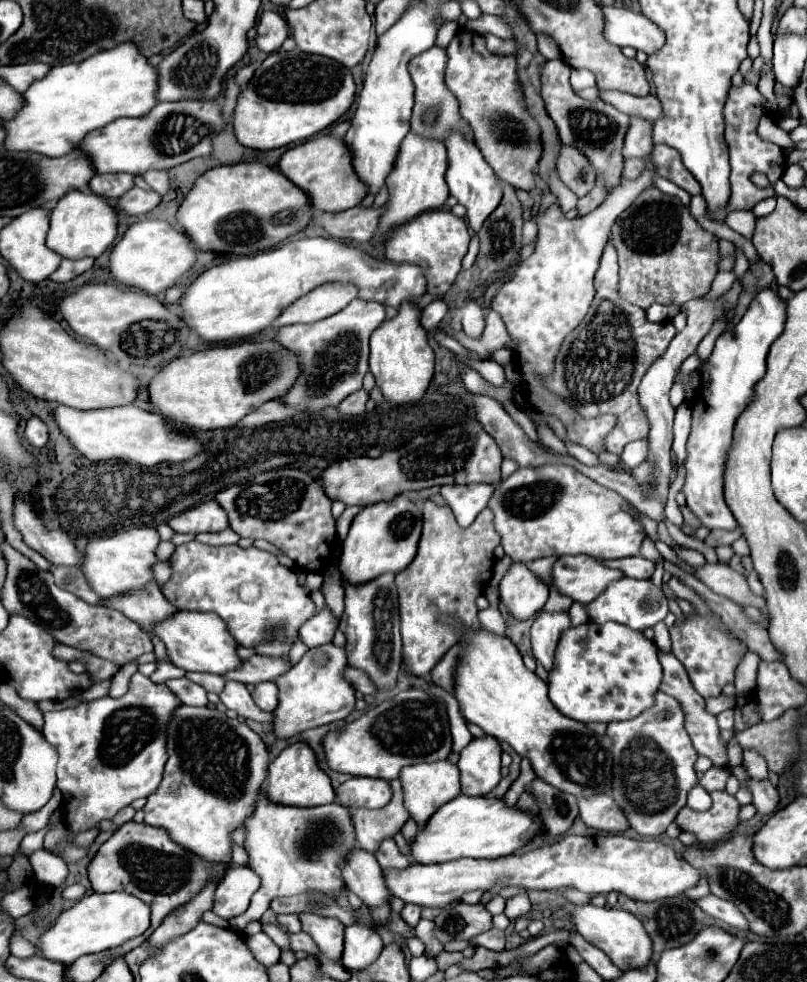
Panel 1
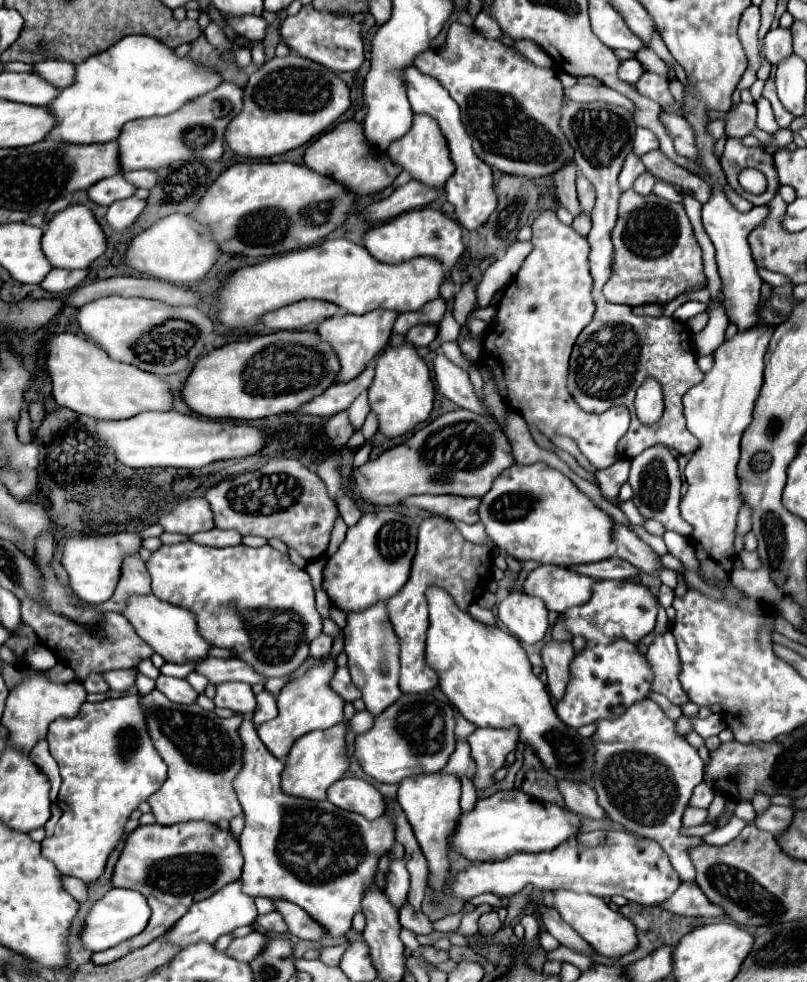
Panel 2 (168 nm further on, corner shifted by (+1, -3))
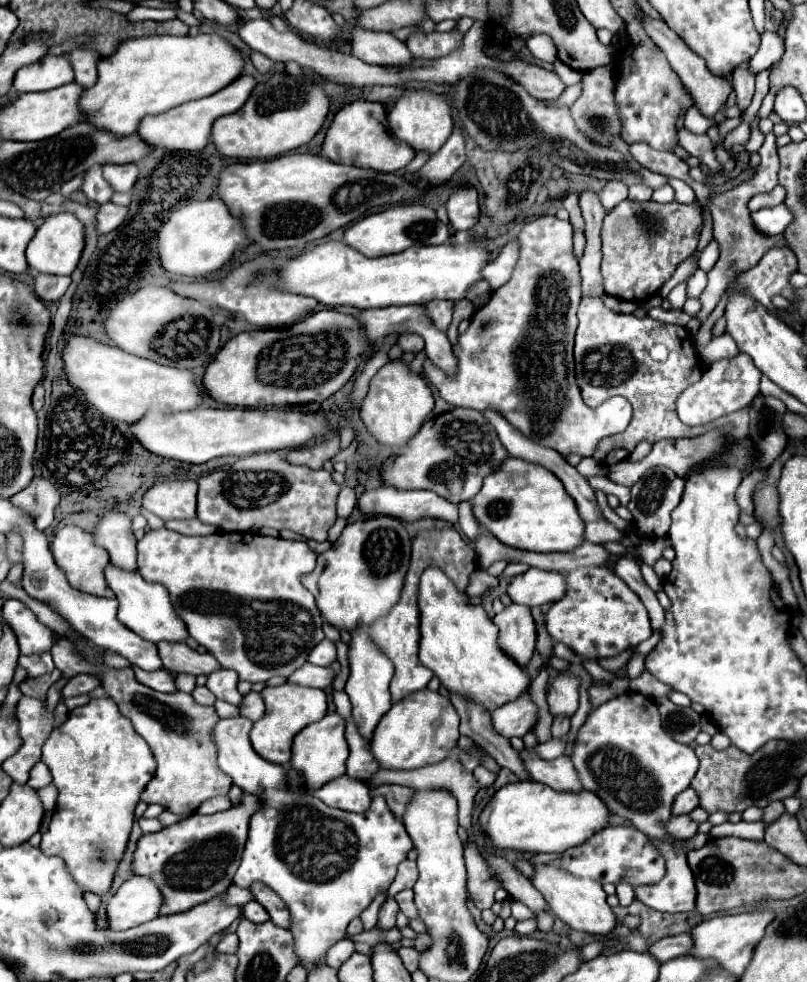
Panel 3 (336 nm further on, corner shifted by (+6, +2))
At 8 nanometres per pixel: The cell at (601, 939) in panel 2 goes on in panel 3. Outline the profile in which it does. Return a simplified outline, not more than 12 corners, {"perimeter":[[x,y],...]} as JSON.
{"perimeter":[[534,865],[532,885],[570,929],[606,935],[616,927],[592,879]]}

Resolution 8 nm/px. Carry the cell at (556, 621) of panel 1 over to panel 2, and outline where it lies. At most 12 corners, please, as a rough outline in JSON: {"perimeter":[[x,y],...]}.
{"perimeter":[[549,640],[541,652],[549,694],[559,702],[575,656],[567,642]]}

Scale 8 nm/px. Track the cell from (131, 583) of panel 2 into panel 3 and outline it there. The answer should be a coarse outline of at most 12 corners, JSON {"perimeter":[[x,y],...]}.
{"perimeter":[[110,511],[96,531],[96,545],[110,563],[138,571],[130,517]]}

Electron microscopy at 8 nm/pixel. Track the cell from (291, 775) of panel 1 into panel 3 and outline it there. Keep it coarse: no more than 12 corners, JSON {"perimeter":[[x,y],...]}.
{"perimeter":[[338,713],[294,737],[290,769],[308,791],[346,773]]}

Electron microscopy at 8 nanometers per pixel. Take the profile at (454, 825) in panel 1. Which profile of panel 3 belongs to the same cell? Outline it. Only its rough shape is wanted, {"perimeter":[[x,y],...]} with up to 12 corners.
{"perimeter":[[508,783],[478,817],[494,849],[560,853],[608,825],[590,791]]}

